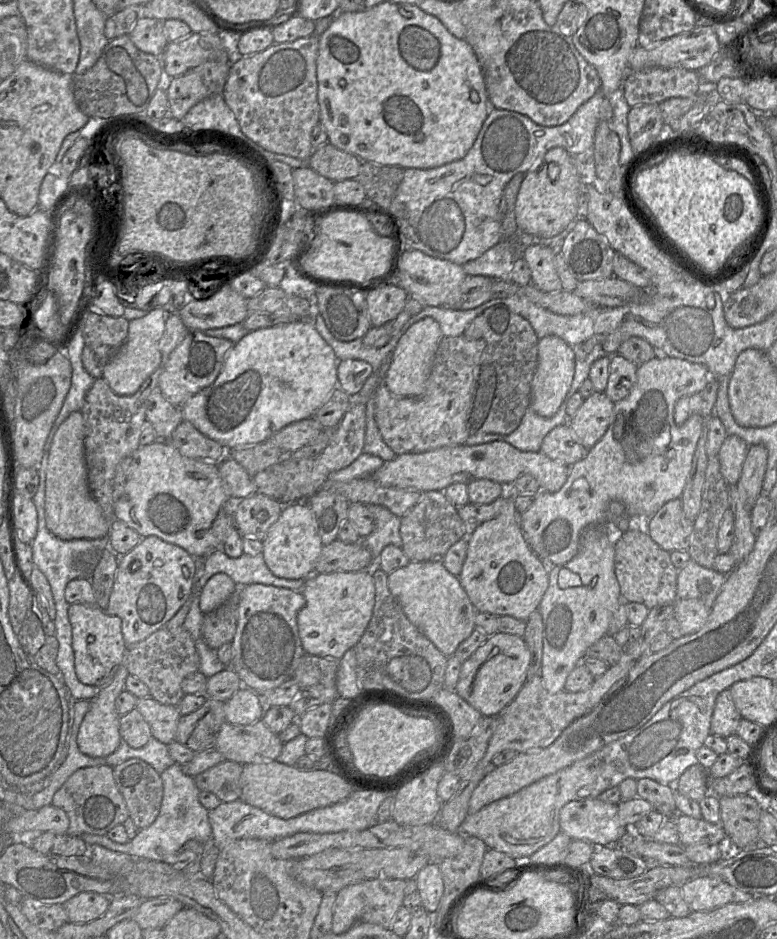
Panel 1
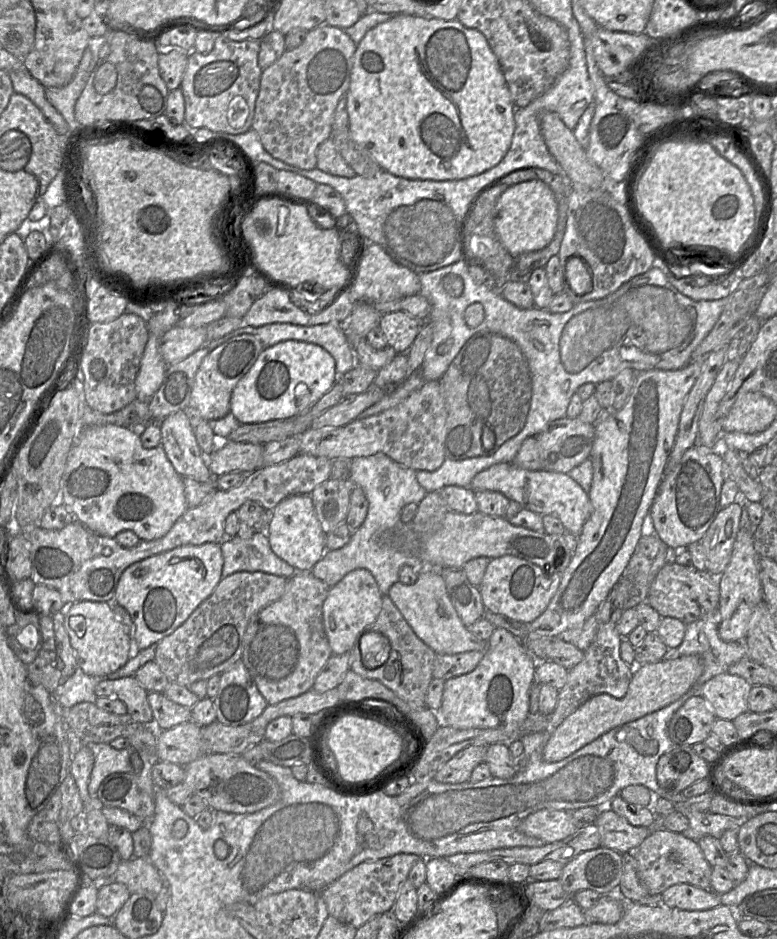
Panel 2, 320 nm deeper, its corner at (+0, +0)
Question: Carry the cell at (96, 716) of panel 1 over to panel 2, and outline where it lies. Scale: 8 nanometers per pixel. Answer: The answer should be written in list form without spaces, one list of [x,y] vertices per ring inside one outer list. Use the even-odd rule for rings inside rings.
[[[220,543],[184,545],[128,566],[119,578],[114,600],[131,617],[134,650],[156,645],[181,626],[212,594],[222,579],[222,568]]]

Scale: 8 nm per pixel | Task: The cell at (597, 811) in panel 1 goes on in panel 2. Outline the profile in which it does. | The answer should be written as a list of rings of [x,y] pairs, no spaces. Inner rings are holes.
[[[542,809],[528,815],[519,825],[522,833],[539,838],[546,843],[561,841],[578,829],[572,820],[572,812]]]

